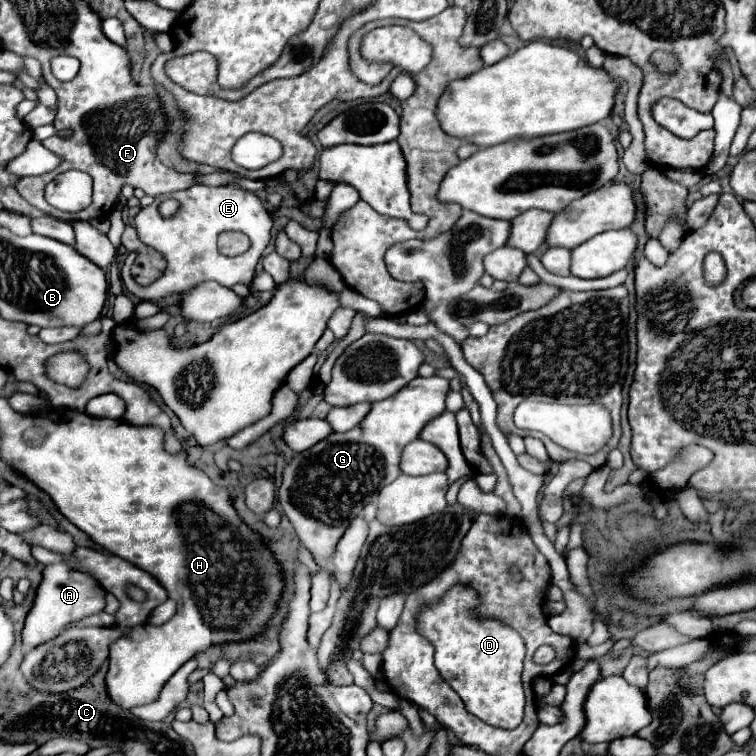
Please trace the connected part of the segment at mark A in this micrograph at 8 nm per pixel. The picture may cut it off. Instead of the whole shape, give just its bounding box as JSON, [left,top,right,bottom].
[23,564,105,650]

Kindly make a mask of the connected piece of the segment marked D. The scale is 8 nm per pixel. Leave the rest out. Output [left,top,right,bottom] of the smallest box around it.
[417,584,525,728]

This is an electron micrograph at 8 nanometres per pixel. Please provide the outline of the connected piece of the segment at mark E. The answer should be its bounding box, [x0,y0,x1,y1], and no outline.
[121,184,273,300]

